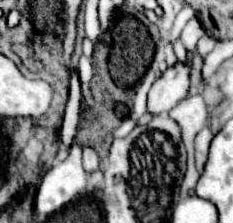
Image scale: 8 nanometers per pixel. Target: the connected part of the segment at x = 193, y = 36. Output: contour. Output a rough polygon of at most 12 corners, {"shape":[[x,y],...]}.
{"shape":[[190,19],[180,35],[186,51],[196,51],[202,35],[200,21]]}

